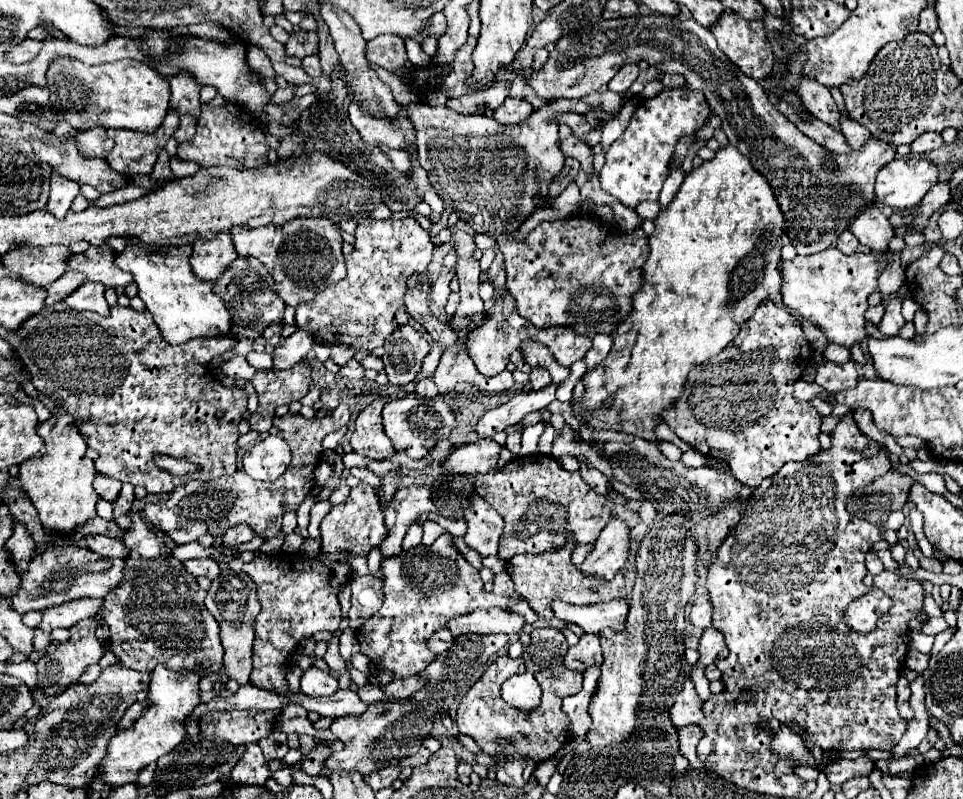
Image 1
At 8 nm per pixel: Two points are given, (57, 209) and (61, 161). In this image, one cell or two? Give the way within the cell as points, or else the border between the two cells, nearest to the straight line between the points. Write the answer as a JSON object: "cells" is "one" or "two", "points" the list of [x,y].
{"cells":"two","points":[[52,171],[57,171],[61,176],[64,176],[69,180],[74,180],[76,183],[79,183],[80,185]]}

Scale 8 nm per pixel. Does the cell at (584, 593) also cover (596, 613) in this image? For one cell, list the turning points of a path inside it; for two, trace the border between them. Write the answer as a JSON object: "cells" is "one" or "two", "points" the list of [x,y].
{"cells":"two","points":[[554,617],[551,606],[554,601],[563,601],[567,604],[583,607],[610,602],[615,598],[629,598]]}

